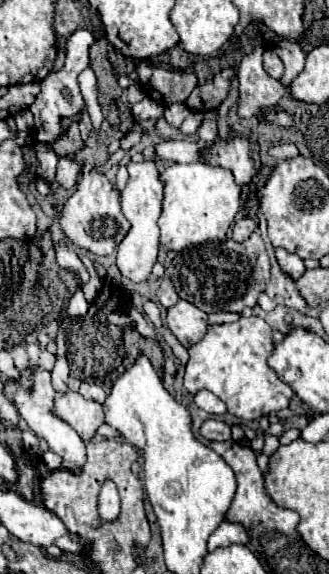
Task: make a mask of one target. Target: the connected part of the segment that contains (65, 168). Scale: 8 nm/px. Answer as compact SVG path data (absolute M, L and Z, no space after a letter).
M59 159L59 169L57 169L57 185L71 189L79 179L79 163L73 159Z

